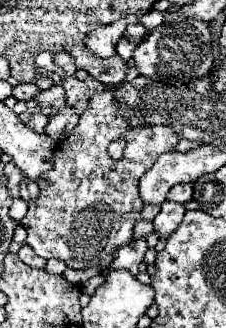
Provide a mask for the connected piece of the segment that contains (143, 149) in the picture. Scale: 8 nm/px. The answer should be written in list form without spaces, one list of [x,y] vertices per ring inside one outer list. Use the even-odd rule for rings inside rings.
[[[97,91],[97,93],[93,93],[91,99],[89,99],[89,107],[83,111],[83,115],[81,115],[81,119],[79,119],[77,127],[67,135],[65,141],[57,143],[57,147],[55,147],[55,157],[53,157],[53,163],[55,163],[55,165],[53,165],[53,169],[49,169],[49,171],[45,173],[45,181],[49,183],[49,189],[39,191],[39,197],[33,199],[33,201],[29,201],[29,211],[27,211],[27,215],[23,217],[23,221],[21,221],[21,225],[27,229],[27,239],[25,239],[25,241],[31,245],[31,249],[35,251],[35,255],[39,255],[39,257],[43,257],[43,259],[51,259],[51,257],[61,259],[61,261],[65,261],[65,265],[67,265],[69,269],[77,269],[77,271],[87,269],[87,267],[97,267],[97,269],[103,271],[103,267],[109,265],[113,253],[121,247],[121,243],[125,245],[125,243],[129,243],[129,241],[133,239],[133,227],[135,227],[135,221],[139,219],[139,213],[141,213],[141,207],[143,207],[143,205],[141,205],[141,197],[139,197],[139,179],[141,179],[141,175],[155,163],[155,159],[157,159],[161,153],[173,151],[179,141],[181,141],[181,137],[179,137],[177,133],[173,133],[173,129],[169,129],[169,127],[165,127],[165,125],[147,125],[145,119],[143,119],[143,115],[141,115],[137,109],[125,107],[125,103],[117,103],[113,93],[109,93],[109,91]],[[119,137],[123,137],[123,139],[127,141],[127,147],[125,147],[125,153],[123,153],[123,161],[113,161],[113,159],[109,157],[109,153],[107,153],[107,147],[109,147],[109,143],[111,143],[113,139],[119,139]]]

